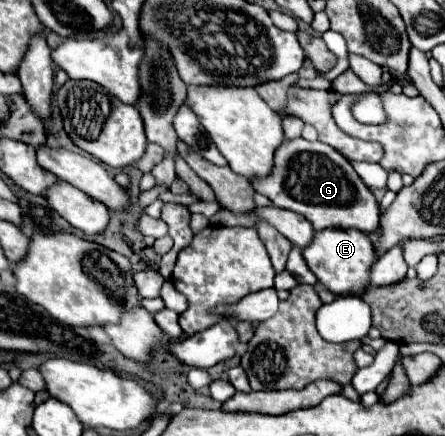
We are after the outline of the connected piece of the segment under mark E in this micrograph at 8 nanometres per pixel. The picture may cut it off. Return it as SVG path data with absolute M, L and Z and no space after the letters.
M334 227L316 231L312 243L302 249L302 255L308 261L310 271L334 295L356 293L356 289L364 289L364 285L368 283L370 267L376 259L372 241L368 239L366 233L362 233L358 229L334 229Z

